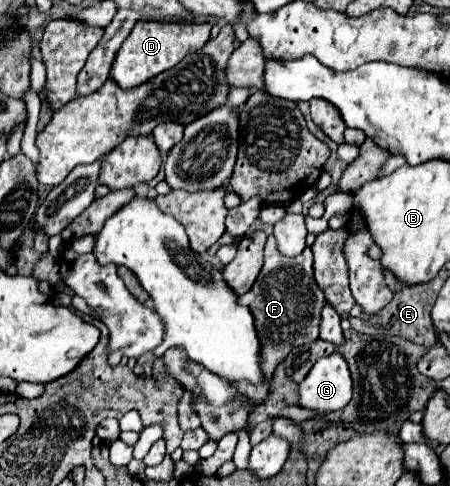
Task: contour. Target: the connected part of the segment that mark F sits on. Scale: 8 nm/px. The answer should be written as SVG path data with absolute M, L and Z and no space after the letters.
M268 237L264 249L264 267L254 281L252 289L238 297L240 305L246 305L254 313L258 337L262 341L262 375L266 377L264 385L250 385L230 381L238 393L246 397L246 401L254 401L254 405L262 405L270 395L270 381L274 377L280 361L298 345L306 345L316 341L320 317L316 315L316 281L312 271L312 251L306 247L298 257L284 257L276 249L274 237Z

